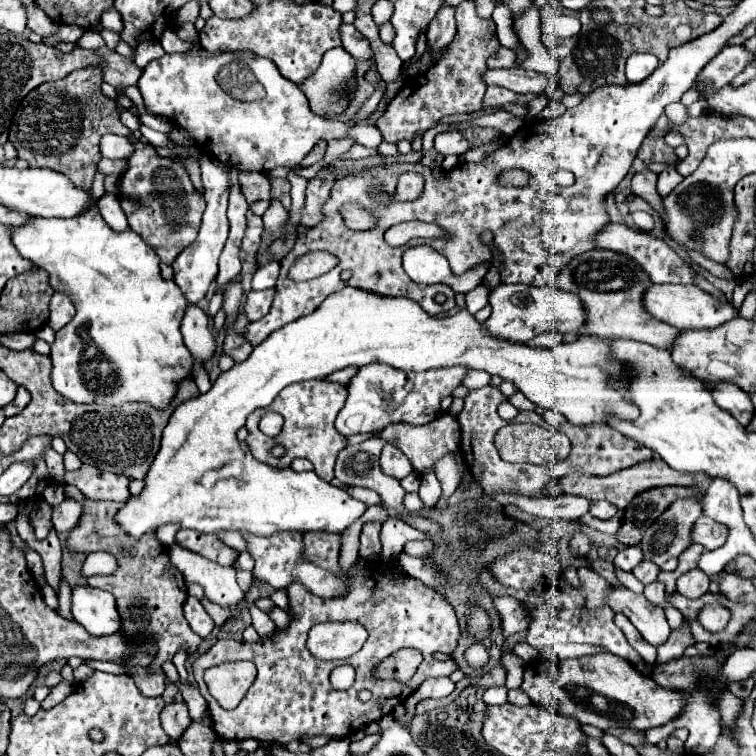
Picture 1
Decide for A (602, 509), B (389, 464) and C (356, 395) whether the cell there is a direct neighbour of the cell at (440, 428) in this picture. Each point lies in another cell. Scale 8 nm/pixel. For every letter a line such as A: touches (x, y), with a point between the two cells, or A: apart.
A: apart
B: touches (401, 451)
C: touches (407, 423)

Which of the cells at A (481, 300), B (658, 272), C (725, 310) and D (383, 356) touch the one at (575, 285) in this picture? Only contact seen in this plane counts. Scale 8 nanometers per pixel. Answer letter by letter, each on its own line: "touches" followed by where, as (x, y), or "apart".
A: apart
B: touches (631, 259)
C: touches (651, 314)
D: touches (594, 336)

